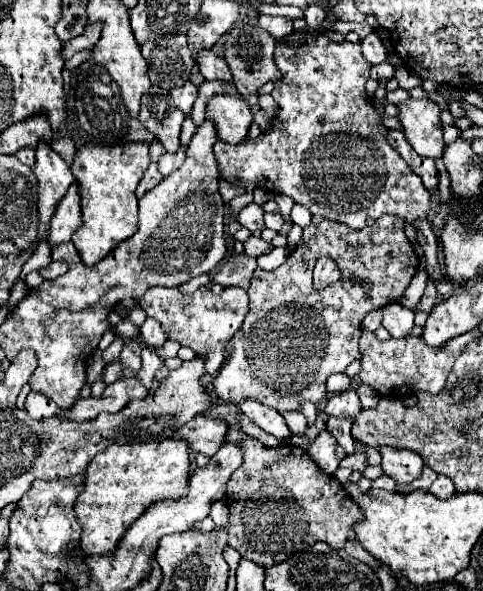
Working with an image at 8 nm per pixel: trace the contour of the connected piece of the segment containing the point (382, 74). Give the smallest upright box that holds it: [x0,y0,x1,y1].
[370,62,395,80]

